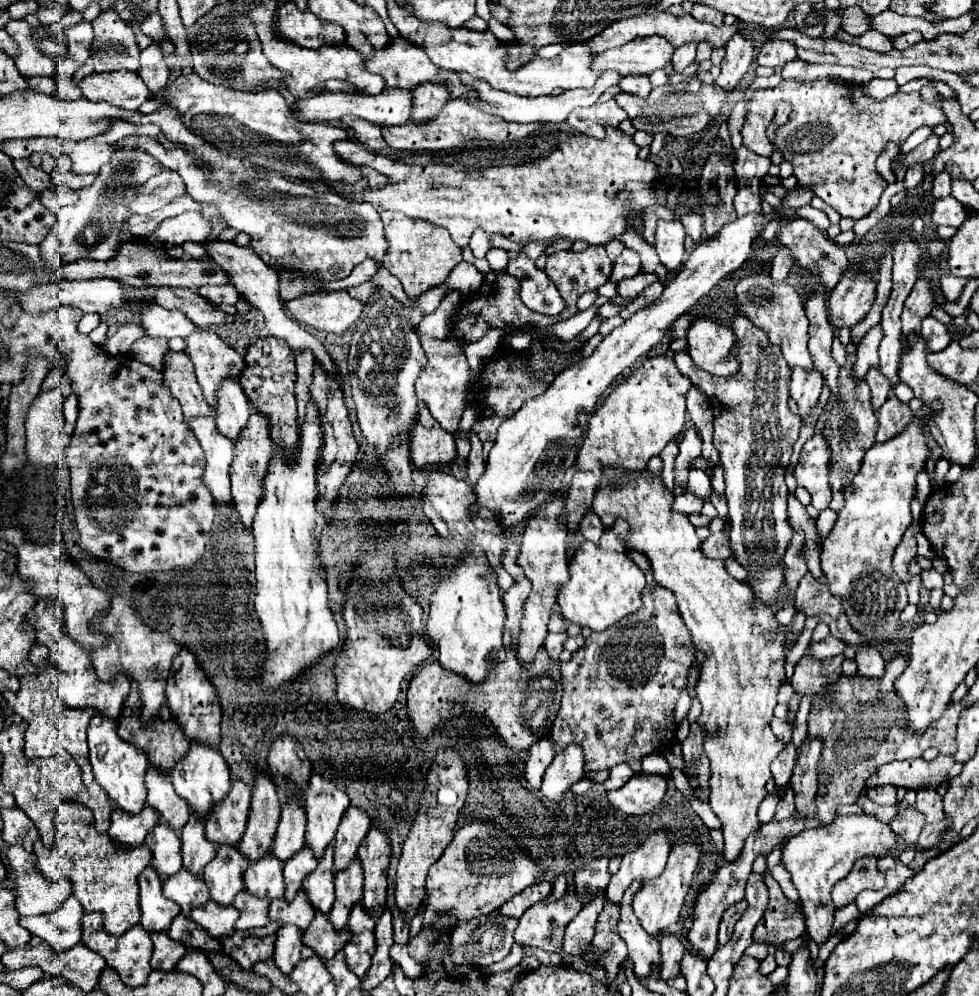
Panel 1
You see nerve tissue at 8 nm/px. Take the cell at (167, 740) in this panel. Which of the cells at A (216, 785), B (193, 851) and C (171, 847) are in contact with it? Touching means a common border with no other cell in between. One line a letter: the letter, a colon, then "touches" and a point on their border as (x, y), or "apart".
A: touches (182, 758)
B: apart
C: apart

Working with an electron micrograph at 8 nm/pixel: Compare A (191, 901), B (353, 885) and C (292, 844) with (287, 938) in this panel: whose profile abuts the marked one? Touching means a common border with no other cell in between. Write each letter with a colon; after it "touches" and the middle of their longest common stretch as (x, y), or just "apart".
A: apart
B: apart
C: apart

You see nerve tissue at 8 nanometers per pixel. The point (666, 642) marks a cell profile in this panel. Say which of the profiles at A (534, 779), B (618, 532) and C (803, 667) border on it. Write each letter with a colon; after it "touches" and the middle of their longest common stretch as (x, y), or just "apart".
A: touches (551, 743)
B: touches (642, 590)
C: apart

